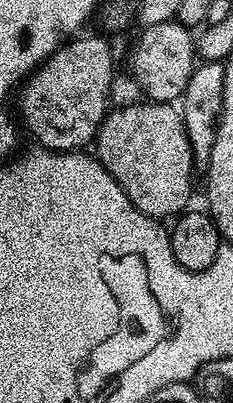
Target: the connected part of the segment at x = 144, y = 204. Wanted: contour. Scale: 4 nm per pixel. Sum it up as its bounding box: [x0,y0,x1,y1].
[94,102,198,221]

